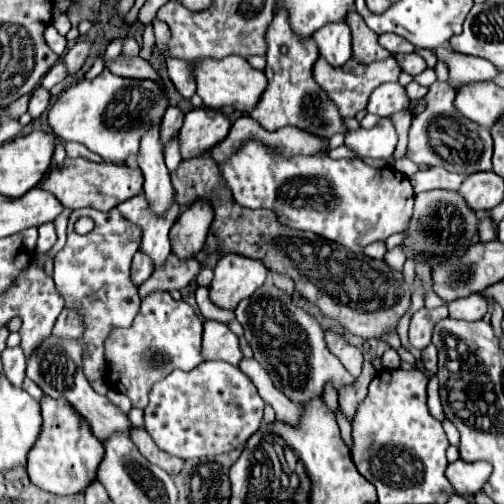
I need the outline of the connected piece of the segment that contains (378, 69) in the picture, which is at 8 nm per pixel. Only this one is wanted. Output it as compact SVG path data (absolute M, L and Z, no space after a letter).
M319 56L315 66L313 66L315 82L327 92L329 100L335 102L335 106L339 108L339 114L343 118L355 118L357 112L367 108L371 92L385 82L397 82L399 74L401 74L401 68L393 56L389 56L381 62L371 62L371 64L361 64L355 58L349 58L341 68L333 68L323 56Z

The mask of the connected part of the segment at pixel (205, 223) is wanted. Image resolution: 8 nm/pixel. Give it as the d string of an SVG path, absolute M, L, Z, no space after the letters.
M197 200L183 210L171 228L171 250L179 258L193 258L203 246L215 214L209 200Z

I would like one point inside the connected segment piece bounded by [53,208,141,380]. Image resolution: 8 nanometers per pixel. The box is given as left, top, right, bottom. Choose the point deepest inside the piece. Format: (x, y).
(92, 271)

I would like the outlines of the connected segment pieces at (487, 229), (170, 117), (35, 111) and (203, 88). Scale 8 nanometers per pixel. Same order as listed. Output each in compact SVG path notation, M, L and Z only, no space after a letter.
M485 216L485 218L481 218L481 222L479 222L479 240L483 240L483 242L489 242L489 240L493 240L495 238L495 226L493 226L493 220L489 218L489 216Z
M169 106L163 114L163 122L161 122L161 136L163 136L163 144L175 134L179 132L181 124L183 124L185 112L181 112L177 106Z
M37 86L33 90L33 96L31 96L31 102L29 102L29 112L33 118L39 118L41 112L49 106L49 100L51 100L51 94L47 88L43 86Z
M227 56L221 60L201 60L195 62L195 74L197 74L197 94L203 98L203 104L207 108L223 108L233 106L239 112L249 112L257 106L261 100L263 90L267 88L267 78L261 70L255 70L249 66L249 62L241 56Z

